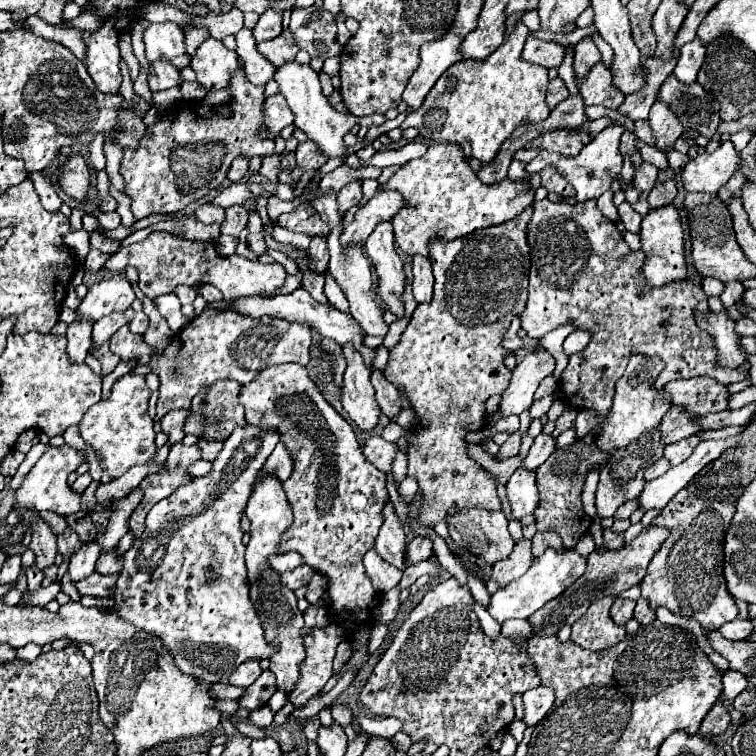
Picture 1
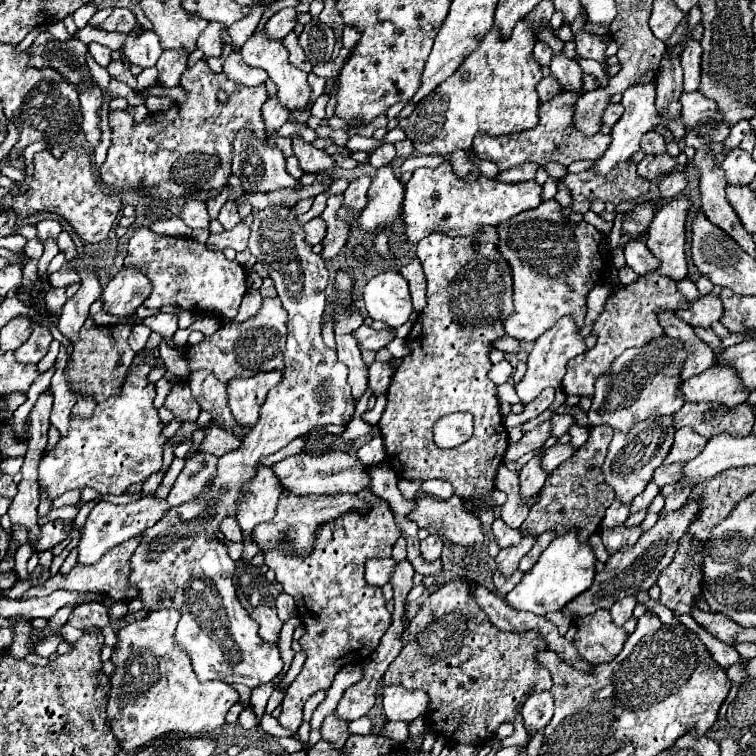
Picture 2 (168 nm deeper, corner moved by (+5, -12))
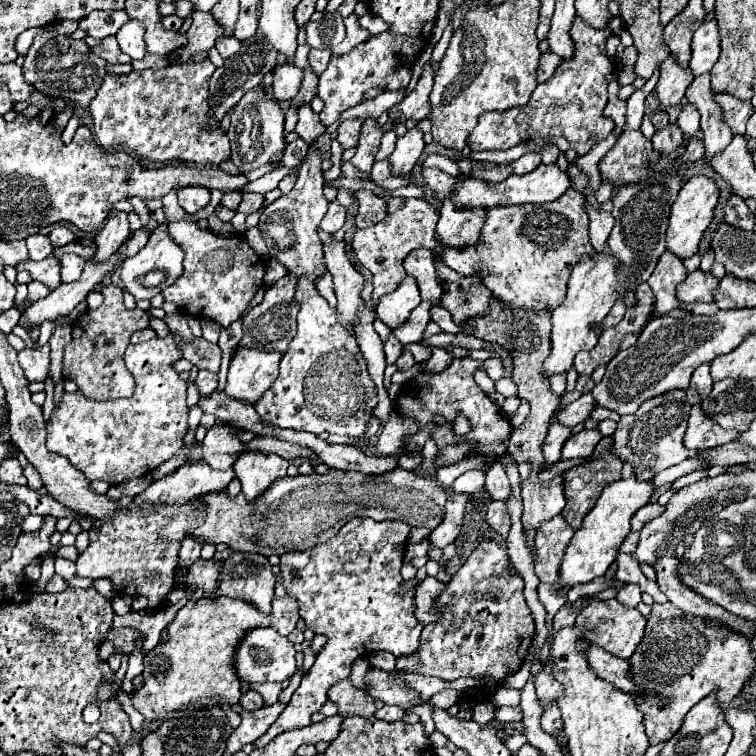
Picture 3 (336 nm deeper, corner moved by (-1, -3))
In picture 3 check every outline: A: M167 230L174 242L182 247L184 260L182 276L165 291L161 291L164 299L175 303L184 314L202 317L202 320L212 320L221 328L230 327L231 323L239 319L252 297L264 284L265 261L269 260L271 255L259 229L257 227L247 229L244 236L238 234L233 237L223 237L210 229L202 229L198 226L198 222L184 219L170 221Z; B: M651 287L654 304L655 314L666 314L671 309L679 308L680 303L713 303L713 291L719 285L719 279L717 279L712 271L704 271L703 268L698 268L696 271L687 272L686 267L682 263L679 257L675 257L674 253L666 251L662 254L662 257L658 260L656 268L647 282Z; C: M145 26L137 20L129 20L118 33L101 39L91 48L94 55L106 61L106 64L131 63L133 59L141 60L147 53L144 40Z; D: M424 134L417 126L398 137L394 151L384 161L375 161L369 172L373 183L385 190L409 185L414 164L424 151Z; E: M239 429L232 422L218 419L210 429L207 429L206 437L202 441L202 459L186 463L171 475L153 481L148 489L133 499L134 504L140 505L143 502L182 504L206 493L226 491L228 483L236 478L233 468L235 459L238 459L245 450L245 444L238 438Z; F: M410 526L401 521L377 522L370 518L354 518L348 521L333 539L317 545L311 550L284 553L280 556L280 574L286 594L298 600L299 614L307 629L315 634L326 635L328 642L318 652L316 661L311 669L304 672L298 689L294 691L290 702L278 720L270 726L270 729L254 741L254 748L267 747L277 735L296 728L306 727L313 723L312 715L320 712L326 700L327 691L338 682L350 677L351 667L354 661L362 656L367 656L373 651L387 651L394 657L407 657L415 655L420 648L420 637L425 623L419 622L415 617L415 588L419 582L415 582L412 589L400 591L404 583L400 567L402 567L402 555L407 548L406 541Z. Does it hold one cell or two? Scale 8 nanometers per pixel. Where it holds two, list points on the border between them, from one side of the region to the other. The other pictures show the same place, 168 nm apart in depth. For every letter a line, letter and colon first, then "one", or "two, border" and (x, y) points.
A: two, border (244, 236), (245, 241), (264, 261)
B: two, border (687, 272), (675, 288), (675, 295), (681, 301)
C: two, border (115, 36), (119, 47), (132, 59)
D: two, border (388, 158), (390, 169), (395, 174), (410, 174)
E: two, border (201, 459), (205, 460), (215, 469), (232, 468)
F: one

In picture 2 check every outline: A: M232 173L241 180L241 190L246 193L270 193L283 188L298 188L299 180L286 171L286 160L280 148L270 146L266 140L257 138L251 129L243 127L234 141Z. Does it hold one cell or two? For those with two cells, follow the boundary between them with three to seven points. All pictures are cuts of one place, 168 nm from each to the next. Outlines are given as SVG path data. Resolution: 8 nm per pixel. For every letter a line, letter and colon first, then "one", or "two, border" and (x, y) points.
A: one

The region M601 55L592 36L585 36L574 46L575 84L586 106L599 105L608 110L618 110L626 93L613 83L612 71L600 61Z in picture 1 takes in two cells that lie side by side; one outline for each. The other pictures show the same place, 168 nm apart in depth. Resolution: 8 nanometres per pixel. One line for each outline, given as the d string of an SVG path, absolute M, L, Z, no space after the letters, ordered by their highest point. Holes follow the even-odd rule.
M585 36L574 46L574 74L577 76L585 76L589 69L597 64L601 59L601 55L595 45L592 36Z
M601 61L592 66L585 76L575 76L579 95L586 106L599 105L608 110L618 110L625 101L626 93L621 92L613 83L612 71Z

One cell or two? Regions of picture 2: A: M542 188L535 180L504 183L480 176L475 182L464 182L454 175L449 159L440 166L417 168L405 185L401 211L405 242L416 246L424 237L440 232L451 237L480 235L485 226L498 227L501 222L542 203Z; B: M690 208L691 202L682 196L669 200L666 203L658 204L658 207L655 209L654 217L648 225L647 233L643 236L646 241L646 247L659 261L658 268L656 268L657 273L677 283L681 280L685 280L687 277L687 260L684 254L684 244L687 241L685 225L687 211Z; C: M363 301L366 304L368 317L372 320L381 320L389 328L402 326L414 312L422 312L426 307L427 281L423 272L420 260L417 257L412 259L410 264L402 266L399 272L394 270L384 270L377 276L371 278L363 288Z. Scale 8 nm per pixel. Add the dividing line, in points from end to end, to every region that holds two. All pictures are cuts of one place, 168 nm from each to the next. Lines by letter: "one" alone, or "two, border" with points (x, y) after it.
A: one
B: one
C: two, border (398, 273), (407, 282), (411, 306), (414, 310)

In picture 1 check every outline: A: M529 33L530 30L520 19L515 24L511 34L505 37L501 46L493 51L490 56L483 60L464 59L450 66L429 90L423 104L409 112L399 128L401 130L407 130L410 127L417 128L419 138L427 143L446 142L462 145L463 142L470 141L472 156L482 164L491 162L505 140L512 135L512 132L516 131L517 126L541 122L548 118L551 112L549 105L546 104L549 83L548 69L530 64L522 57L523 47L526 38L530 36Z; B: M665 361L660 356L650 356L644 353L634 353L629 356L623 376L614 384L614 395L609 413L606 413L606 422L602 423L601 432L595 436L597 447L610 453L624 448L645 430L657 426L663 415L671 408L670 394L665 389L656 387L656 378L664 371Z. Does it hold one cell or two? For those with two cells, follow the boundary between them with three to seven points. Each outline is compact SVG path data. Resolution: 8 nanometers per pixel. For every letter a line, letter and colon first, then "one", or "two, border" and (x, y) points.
A: one
B: one

